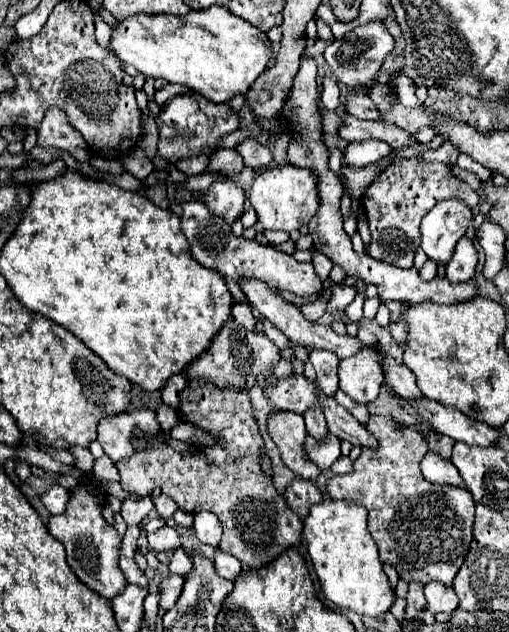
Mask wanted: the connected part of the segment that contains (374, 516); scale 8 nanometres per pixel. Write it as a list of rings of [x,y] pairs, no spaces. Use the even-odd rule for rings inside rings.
[[[371,416],[367,430],[377,436],[379,448],[365,448],[353,462],[353,472],[327,482],[331,500],[359,502],[369,512],[369,532],[373,534],[381,562],[397,568],[405,582],[439,580],[451,586],[473,538],[475,502],[461,486],[431,484],[421,476],[419,462],[427,454],[425,438],[413,426],[395,430],[389,416]]]

